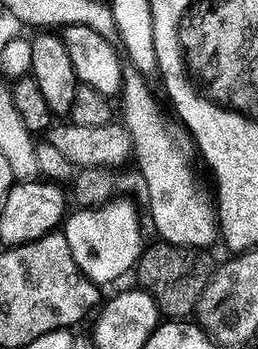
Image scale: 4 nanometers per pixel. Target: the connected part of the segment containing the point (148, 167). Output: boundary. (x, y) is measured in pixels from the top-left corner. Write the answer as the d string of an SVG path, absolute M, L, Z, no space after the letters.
M140 74L123 77L122 99L124 98L124 117L122 123L128 129L132 139L134 164L140 167L140 176L144 179L144 188L148 191L148 216L156 227L163 243L174 244L178 248L207 249L208 243L218 232L214 221L214 212L200 197L184 160L178 149L172 145L168 132L164 129L164 120L150 89L144 85L145 77Z

